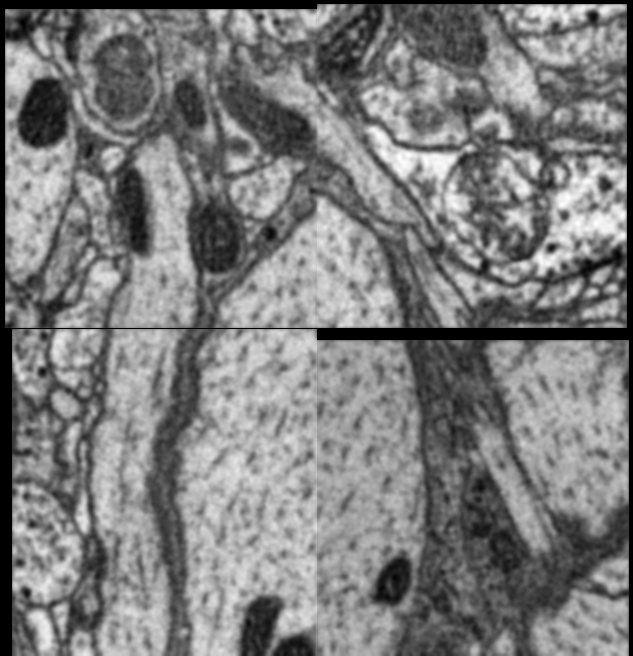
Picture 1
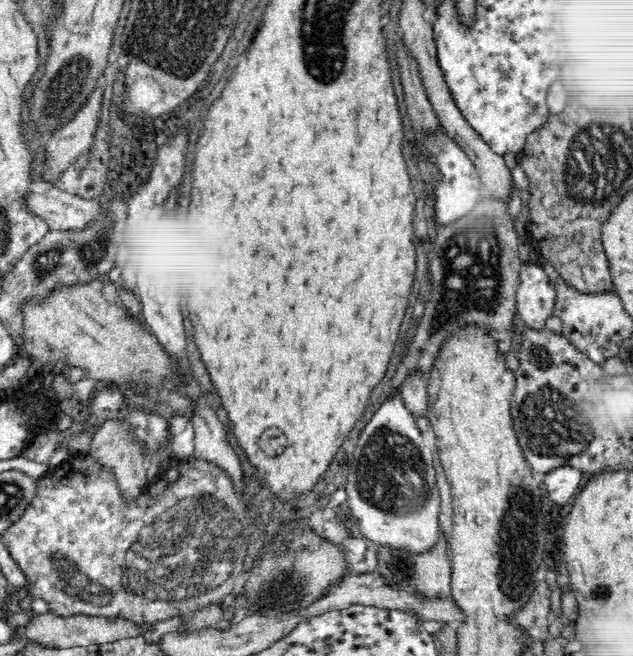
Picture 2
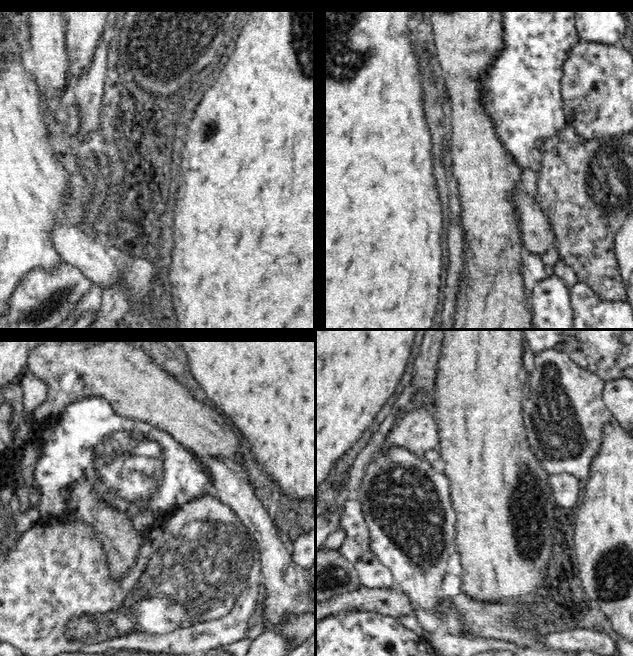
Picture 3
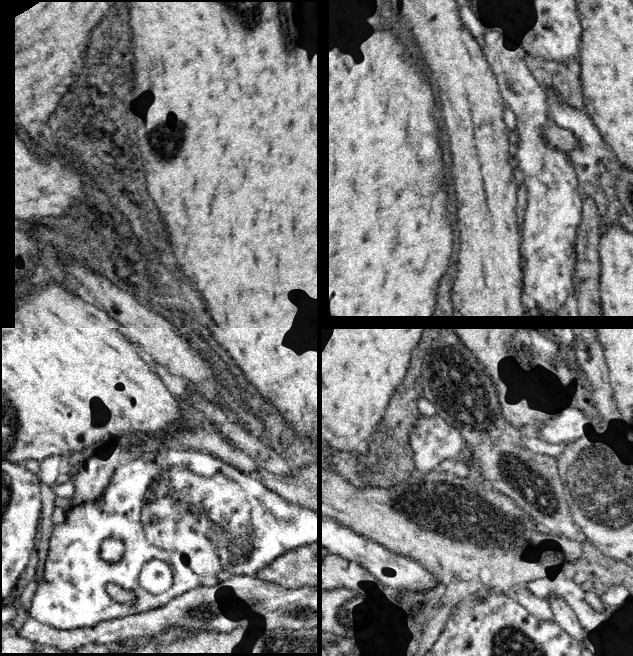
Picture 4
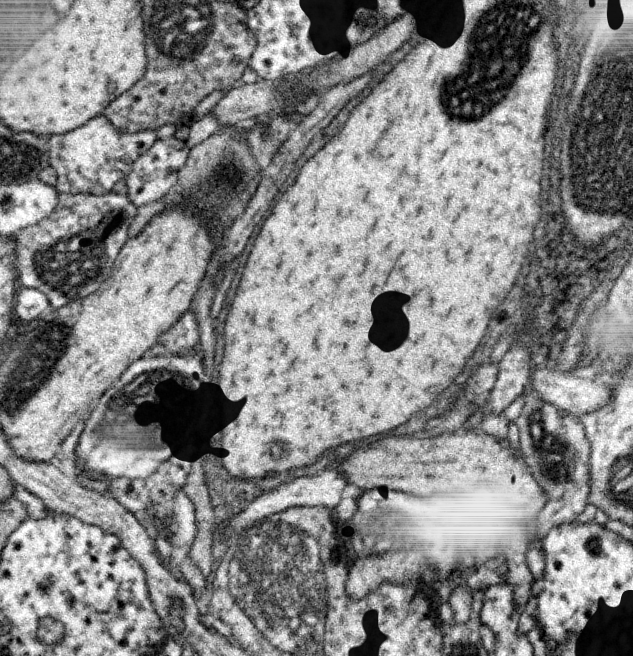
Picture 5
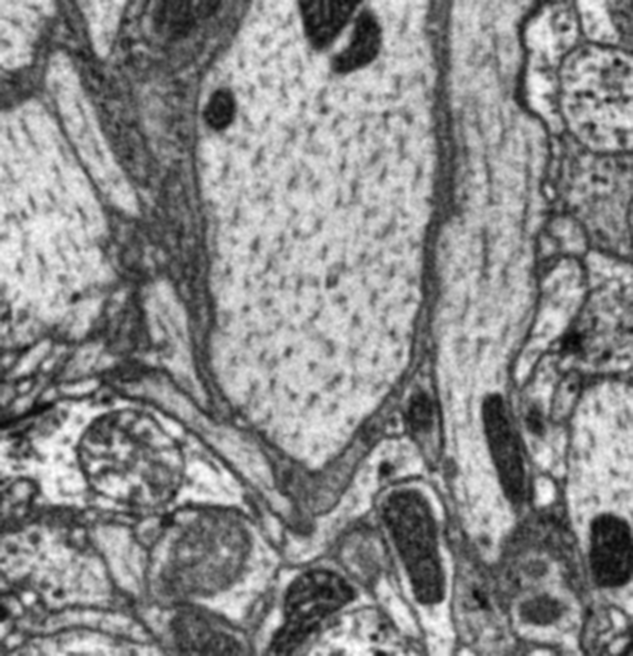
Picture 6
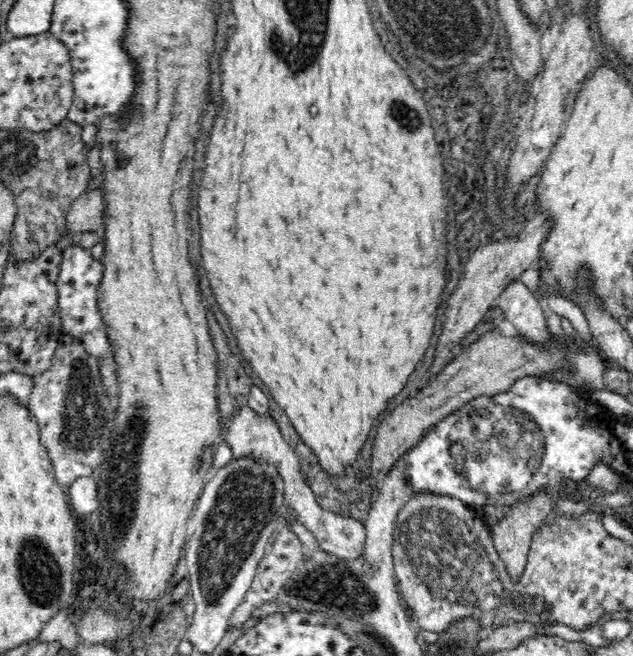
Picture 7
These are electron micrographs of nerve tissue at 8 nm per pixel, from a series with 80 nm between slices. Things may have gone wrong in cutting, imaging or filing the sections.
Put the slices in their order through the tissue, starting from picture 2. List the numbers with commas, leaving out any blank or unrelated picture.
2, 5, 3, 7, 6, 1, 4

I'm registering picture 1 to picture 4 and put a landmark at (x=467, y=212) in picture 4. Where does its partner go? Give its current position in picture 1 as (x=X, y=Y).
(x=158, y=364)

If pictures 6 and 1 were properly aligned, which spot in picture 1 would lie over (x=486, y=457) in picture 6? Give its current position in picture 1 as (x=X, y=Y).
(x=154, y=200)

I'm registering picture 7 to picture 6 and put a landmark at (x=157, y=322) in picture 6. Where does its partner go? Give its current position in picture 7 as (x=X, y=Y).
(x=473, y=316)

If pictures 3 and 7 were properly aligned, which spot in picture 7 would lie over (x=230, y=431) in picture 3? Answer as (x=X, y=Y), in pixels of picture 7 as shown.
(x=391, y=411)

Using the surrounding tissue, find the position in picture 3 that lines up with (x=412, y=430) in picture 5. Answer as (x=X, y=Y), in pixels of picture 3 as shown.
(x=172, y=366)

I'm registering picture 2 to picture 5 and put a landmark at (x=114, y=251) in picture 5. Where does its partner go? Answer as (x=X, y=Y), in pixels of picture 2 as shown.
(x=523, y=387)

